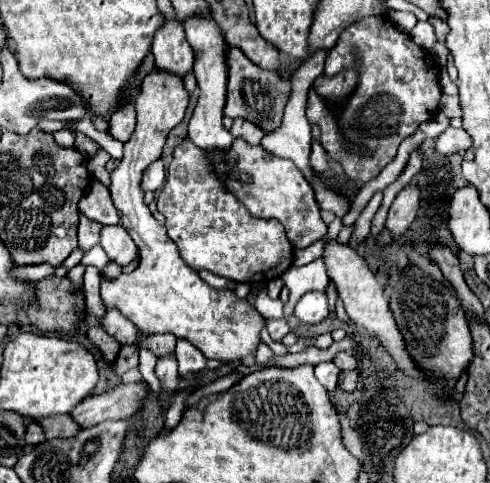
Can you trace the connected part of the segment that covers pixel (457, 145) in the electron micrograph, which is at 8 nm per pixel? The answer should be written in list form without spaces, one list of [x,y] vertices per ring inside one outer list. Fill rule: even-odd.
[[[446,128],[440,136],[436,136],[436,152],[440,154],[454,154],[454,152],[464,152],[472,144],[470,136],[462,128]]]

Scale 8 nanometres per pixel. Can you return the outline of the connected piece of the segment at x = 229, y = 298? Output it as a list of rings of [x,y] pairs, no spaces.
[[[152,70],[144,80],[134,96],[136,109],[136,128],[132,138],[124,144],[124,158],[120,160],[118,168],[112,172],[112,182],[110,182],[110,194],[116,210],[122,216],[122,226],[128,230],[128,234],[140,248],[140,264],[134,272],[130,274],[120,274],[118,278],[110,280],[100,274],[100,298],[106,310],[118,310],[122,312],[128,320],[136,324],[136,328],[142,334],[174,334],[176,338],[184,338],[190,344],[194,344],[206,358],[216,358],[222,362],[236,362],[244,360],[246,356],[256,352],[256,346],[260,342],[260,330],[262,330],[262,318],[254,308],[248,308],[246,300],[238,300],[234,292],[230,290],[214,290],[210,296],[210,286],[180,258],[180,252],[176,244],[168,238],[166,228],[154,220],[150,214],[148,206],[144,204],[144,192],[140,192],[140,176],[142,172],[160,158],[166,142],[168,132],[172,130],[178,122],[182,122],[186,106],[188,106],[188,90],[184,88],[184,80],[172,72],[166,70]]]

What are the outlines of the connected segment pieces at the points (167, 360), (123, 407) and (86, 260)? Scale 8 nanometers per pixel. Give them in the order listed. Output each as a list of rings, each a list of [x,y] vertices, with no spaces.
[[[174,354],[160,356],[156,362],[156,376],[162,382],[162,388],[166,392],[176,392],[178,390],[178,362]]]
[[[144,382],[134,384],[120,384],[118,388],[84,398],[72,412],[72,420],[80,428],[90,428],[106,420],[122,420],[130,418],[142,404],[148,388]]]
[[[97,244],[84,255],[80,264],[84,266],[93,265],[101,271],[108,264],[108,262],[109,259],[106,256],[102,246]]]

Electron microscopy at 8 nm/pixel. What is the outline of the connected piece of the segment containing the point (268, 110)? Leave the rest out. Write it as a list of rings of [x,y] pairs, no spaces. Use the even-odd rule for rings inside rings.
[[[228,48],[226,52],[226,66],[228,66],[228,94],[226,94],[226,106],[224,114],[230,118],[244,118],[260,128],[264,132],[270,132],[272,128],[280,126],[282,108],[288,100],[288,80],[284,80],[276,72],[264,72],[262,68],[256,68],[242,52],[240,48]]]

